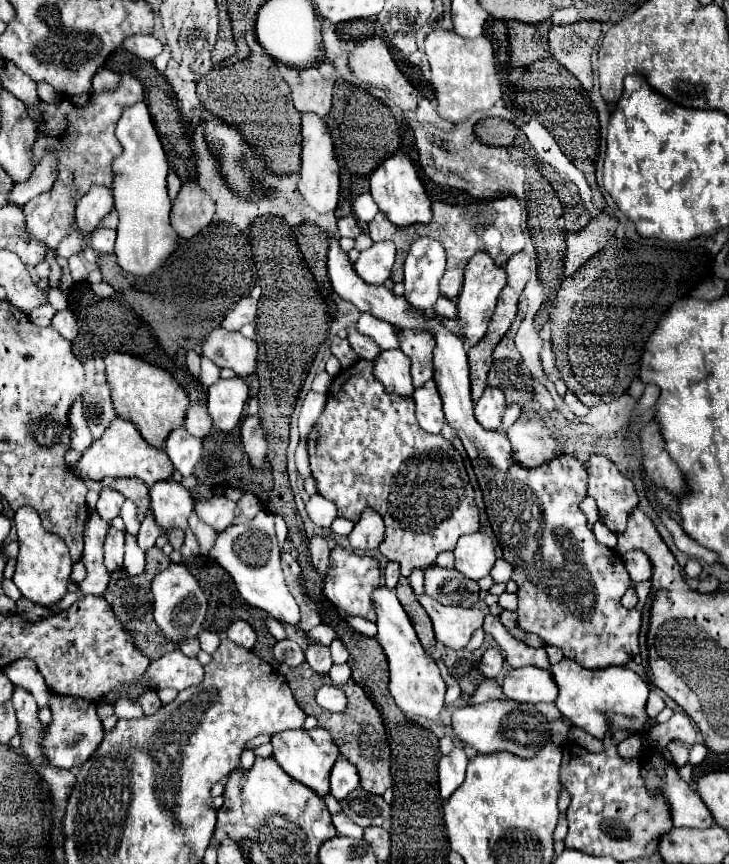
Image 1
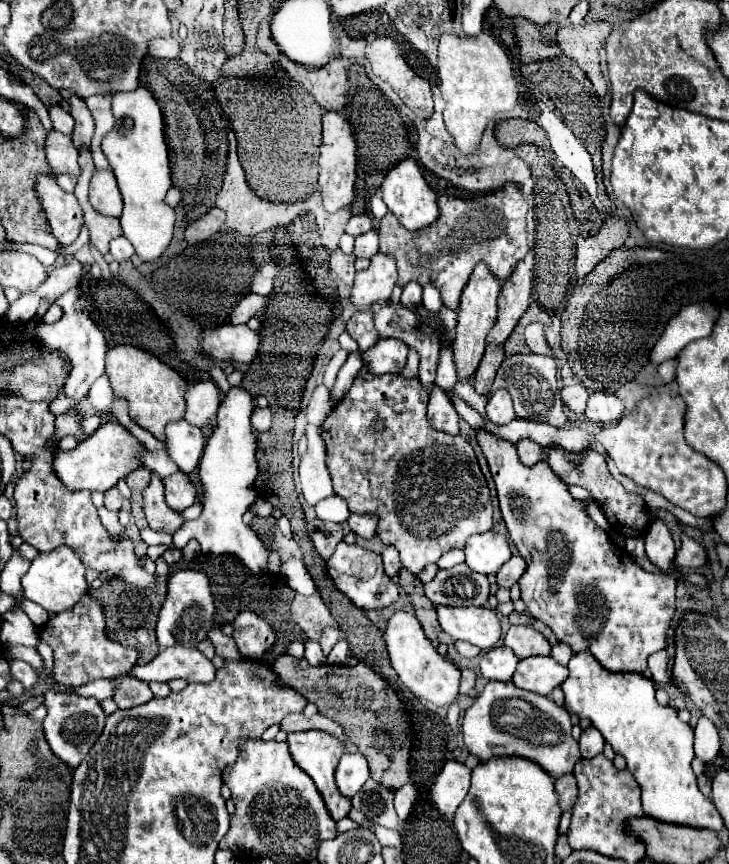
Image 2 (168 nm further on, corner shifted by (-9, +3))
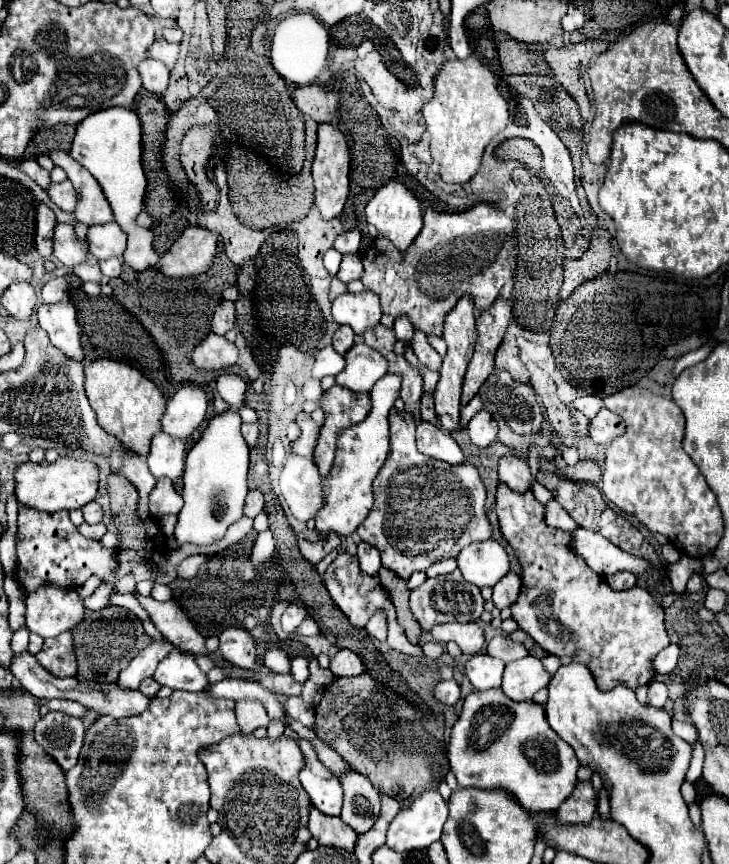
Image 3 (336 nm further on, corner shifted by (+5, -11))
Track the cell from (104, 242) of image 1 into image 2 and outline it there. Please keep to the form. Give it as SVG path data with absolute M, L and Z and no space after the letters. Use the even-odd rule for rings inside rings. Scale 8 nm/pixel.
M120 236L120 238L116 238L116 240L110 242L110 254L114 256L116 262L120 262L120 260L130 258L134 254L134 248L130 246L130 242L124 236Z

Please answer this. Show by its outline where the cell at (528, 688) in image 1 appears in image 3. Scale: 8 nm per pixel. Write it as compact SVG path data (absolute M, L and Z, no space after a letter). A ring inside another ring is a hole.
M526 656L506 664L502 676L502 692L510 696L514 702L532 700L532 696L546 688L550 682L550 674L544 670L542 662L534 656Z

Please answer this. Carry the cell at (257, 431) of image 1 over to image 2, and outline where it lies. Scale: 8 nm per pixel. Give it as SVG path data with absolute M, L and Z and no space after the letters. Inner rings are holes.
M269 406L254 410L251 418L254 429L259 432L268 432L272 424L272 412Z

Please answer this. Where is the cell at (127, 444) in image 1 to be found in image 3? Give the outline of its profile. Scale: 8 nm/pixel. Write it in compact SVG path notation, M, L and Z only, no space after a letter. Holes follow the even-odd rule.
M58 458L56 462L24 462L16 470L16 498L20 504L32 506L44 512L58 512L58 510L74 510L82 508L92 502L98 494L100 482L100 468L90 460L76 460L76 458Z

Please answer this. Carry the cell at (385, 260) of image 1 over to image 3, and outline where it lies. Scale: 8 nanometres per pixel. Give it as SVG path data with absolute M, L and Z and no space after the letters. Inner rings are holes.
M368 288L357 294L348 291L340 294L332 303L331 313L336 323L350 326L356 334L378 324L382 316L378 294Z

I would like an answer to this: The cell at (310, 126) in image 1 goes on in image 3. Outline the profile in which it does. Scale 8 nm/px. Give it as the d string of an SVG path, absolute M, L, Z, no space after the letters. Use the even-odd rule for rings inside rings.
M318 124L318 146L316 146L316 158L312 164L312 176L316 186L314 204L318 206L324 220L336 218L344 208L344 202L349 195L350 161L350 151L344 134L332 124Z

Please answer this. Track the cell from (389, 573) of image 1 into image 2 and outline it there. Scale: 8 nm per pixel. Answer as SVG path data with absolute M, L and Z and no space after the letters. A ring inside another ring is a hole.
M384 546L382 560L384 560L384 570L386 570L388 576L396 576L398 570L402 568L400 558L398 558L398 550L394 546Z

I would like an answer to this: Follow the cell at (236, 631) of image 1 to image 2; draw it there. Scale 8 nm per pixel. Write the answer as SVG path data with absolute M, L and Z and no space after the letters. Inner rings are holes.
M240 612L234 620L234 640L246 658L260 658L276 640L270 624L254 612Z

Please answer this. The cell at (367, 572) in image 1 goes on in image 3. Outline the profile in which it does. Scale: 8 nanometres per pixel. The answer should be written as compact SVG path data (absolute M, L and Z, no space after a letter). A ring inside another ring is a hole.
M338 554L338 558L328 566L328 570L322 574L322 580L326 584L326 590L330 592L334 604L346 614L346 618L350 620L352 626L356 628L364 628L366 622L378 612L378 610L384 610L386 612L386 622L388 622L388 644L390 648L398 650L398 652L404 652L404 654L410 654L410 656L418 656L422 658L424 652L420 646L412 646L402 630L402 626L396 622L396 612L394 612L394 606L390 602L390 598L386 596L386 592L382 590L382 586L378 586L374 580L366 578L362 572L360 572L360 564L358 564L358 558L356 556L350 556L350 554Z

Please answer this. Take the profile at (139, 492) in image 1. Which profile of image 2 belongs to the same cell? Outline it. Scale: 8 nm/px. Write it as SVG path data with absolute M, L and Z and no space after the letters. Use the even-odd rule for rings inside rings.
M136 468L134 472L130 472L126 476L126 484L132 490L132 516L134 516L138 528L148 526L146 516L142 512L142 492L148 486L148 482L150 482L150 470L148 468Z

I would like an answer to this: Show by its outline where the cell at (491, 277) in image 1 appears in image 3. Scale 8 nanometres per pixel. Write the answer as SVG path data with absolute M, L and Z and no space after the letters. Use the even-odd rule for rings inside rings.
M466 294L458 300L458 304L448 312L444 322L444 340L448 344L448 352L444 356L442 368L440 368L440 380L434 390L434 402L436 402L436 414L446 430L460 430L458 416L460 416L460 392L462 392L462 380L464 372L468 368L468 362L472 358L472 350L476 344L476 316L474 316L474 302Z

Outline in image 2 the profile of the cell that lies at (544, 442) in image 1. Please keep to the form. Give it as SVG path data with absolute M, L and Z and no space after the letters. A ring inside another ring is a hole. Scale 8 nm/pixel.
M520 440L516 444L518 448L518 456L520 456L520 462L526 464L526 466L534 466L536 462L540 462L544 458L544 452L542 452L542 446L532 442L532 440Z

